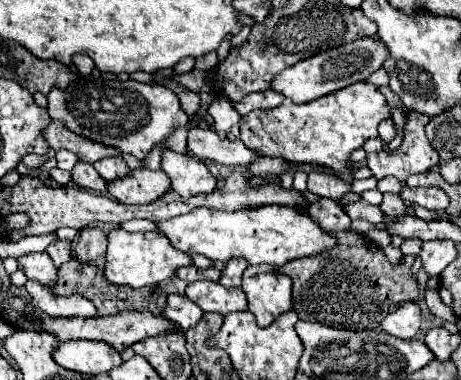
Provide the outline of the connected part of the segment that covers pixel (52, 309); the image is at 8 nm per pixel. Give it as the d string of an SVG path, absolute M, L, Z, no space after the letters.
M31 279L25 283L25 289L33 297L33 303L37 303L41 311L53 317L97 317L95 305L81 295L59 297L59 295L53 295L45 285Z

